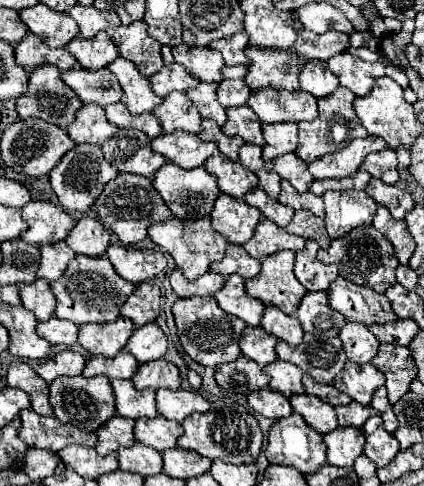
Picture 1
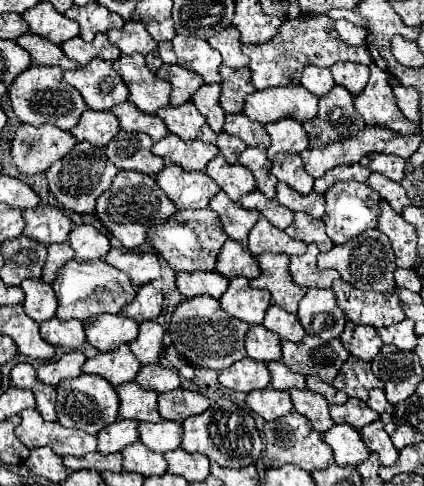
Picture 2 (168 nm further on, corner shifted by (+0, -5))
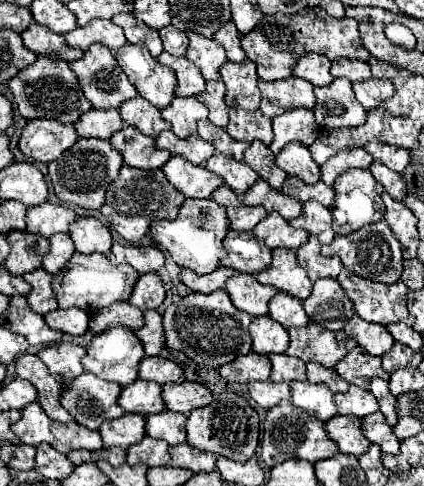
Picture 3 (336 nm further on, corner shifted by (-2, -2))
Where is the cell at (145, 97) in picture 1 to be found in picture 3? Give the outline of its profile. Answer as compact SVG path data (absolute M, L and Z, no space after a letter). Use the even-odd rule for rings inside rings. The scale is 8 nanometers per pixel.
M125 44L115 54L115 60L137 88L137 92L149 100L155 108L165 108L173 98L175 74L171 68L161 66L143 44Z

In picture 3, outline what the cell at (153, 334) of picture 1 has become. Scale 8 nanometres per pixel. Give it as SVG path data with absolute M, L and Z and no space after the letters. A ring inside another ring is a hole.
M147 310L143 314L145 326L135 330L135 336L141 340L145 356L159 356L165 348L163 340L163 326L161 326L161 314L157 310Z

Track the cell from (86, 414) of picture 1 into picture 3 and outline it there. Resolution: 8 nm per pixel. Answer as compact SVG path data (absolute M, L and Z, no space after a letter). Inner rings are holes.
M83 372L71 382L69 390L63 392L61 406L75 418L77 424L97 430L103 420L125 414L117 404L119 392L119 384L103 382L97 376Z

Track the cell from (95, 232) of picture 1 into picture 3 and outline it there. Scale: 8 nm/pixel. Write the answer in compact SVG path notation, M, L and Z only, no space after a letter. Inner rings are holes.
M79 218L75 224L71 224L69 234L73 238L75 250L81 254L107 254L113 244L109 228L97 218Z

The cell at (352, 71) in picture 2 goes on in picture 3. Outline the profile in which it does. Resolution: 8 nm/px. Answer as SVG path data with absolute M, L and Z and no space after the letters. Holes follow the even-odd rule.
M339 58L333 62L331 66L331 76L345 76L351 82L361 82L361 80L369 80L371 78L371 68L367 62L363 60L351 60L351 58Z

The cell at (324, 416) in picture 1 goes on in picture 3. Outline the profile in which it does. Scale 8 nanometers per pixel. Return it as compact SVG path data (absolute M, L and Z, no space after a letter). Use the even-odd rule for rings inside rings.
M291 382L291 402L299 408L305 408L311 416L321 422L331 420L337 416L333 392L323 384L309 384L309 382Z

